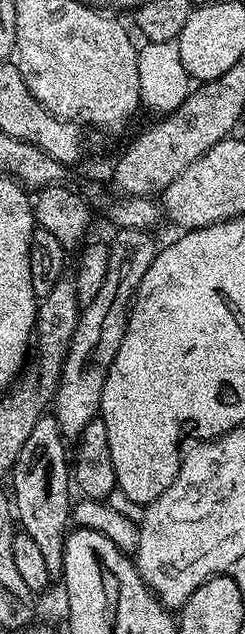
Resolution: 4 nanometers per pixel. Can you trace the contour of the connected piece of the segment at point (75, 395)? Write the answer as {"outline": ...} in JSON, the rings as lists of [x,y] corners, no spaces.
{"outline":[[[120,229],[116,234],[109,243],[107,277],[95,301],[83,308],[77,321],[75,337],[67,349],[57,394],[51,404],[51,413],[59,421],[61,434],[69,441],[79,440],[85,427],[101,414],[103,385],[107,385],[107,373],[115,361],[115,353],[119,353],[133,296],[143,281],[143,273],[147,273],[159,250],[159,243],[152,239],[148,230]]]}

